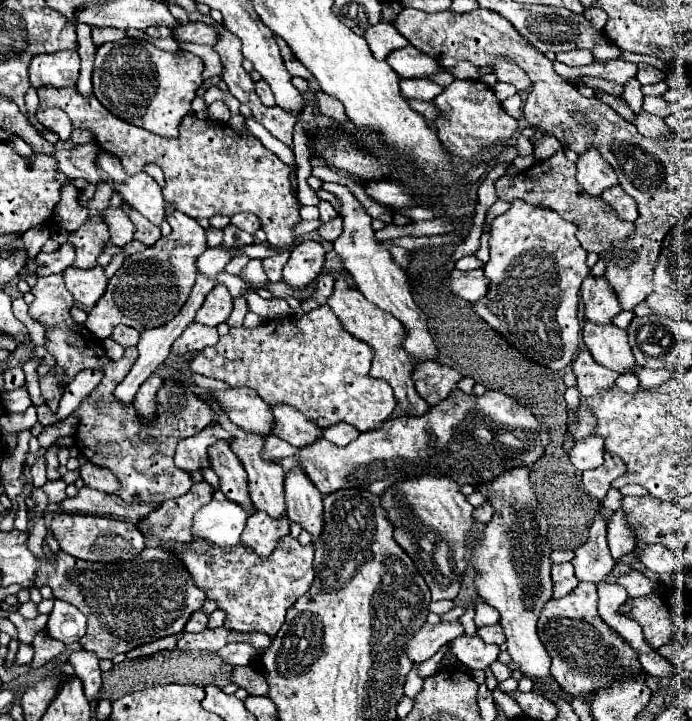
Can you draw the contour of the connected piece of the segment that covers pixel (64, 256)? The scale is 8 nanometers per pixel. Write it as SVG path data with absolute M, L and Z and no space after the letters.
M68 242L52 254L38 254L38 276L50 276L50 274L58 274L62 272L66 266L70 266L74 262L74 246L70 246Z

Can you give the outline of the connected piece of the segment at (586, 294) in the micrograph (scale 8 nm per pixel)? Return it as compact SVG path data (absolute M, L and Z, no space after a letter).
M588 276L582 282L582 304L584 304L584 318L594 324L610 324L610 320L620 312L620 304L606 282L606 278L592 278Z

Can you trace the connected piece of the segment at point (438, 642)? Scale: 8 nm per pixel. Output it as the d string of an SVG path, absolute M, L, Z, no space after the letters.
M438 622L436 626L424 624L414 634L414 638L410 638L410 642L406 644L406 654L412 662L424 662L432 658L444 644L448 644L462 632L464 628L460 622L450 622L450 624Z

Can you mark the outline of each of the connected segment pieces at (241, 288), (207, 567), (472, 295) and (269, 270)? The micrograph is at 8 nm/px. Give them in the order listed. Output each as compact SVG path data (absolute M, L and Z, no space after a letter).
M228 272L218 274L218 280L214 280L214 284L224 284L224 286L230 290L232 298L238 298L238 296L242 296L248 288L252 288L250 282L246 282L242 276L232 276L232 274L228 274Z
M284 536L278 548L268 558L258 558L244 546L216 548L204 540L192 540L192 544L166 544L184 562L192 580L202 588L210 600L218 602L218 608L226 612L224 626L236 632L260 630L270 638L276 636L286 620L286 612L298 596L306 594L314 580L314 546L302 546L296 538Z
M482 268L470 270L470 272L452 270L446 276L446 286L448 286L450 294L454 294L458 298L464 298L468 302L476 302L478 298L482 298L488 292L488 282L484 278Z
M280 252L280 254L274 254L274 256L266 258L266 260L262 260L264 262L264 270L266 270L266 274L268 274L268 278L272 282L282 280L282 270L284 270L284 266L288 262L288 256L290 256L288 252Z

